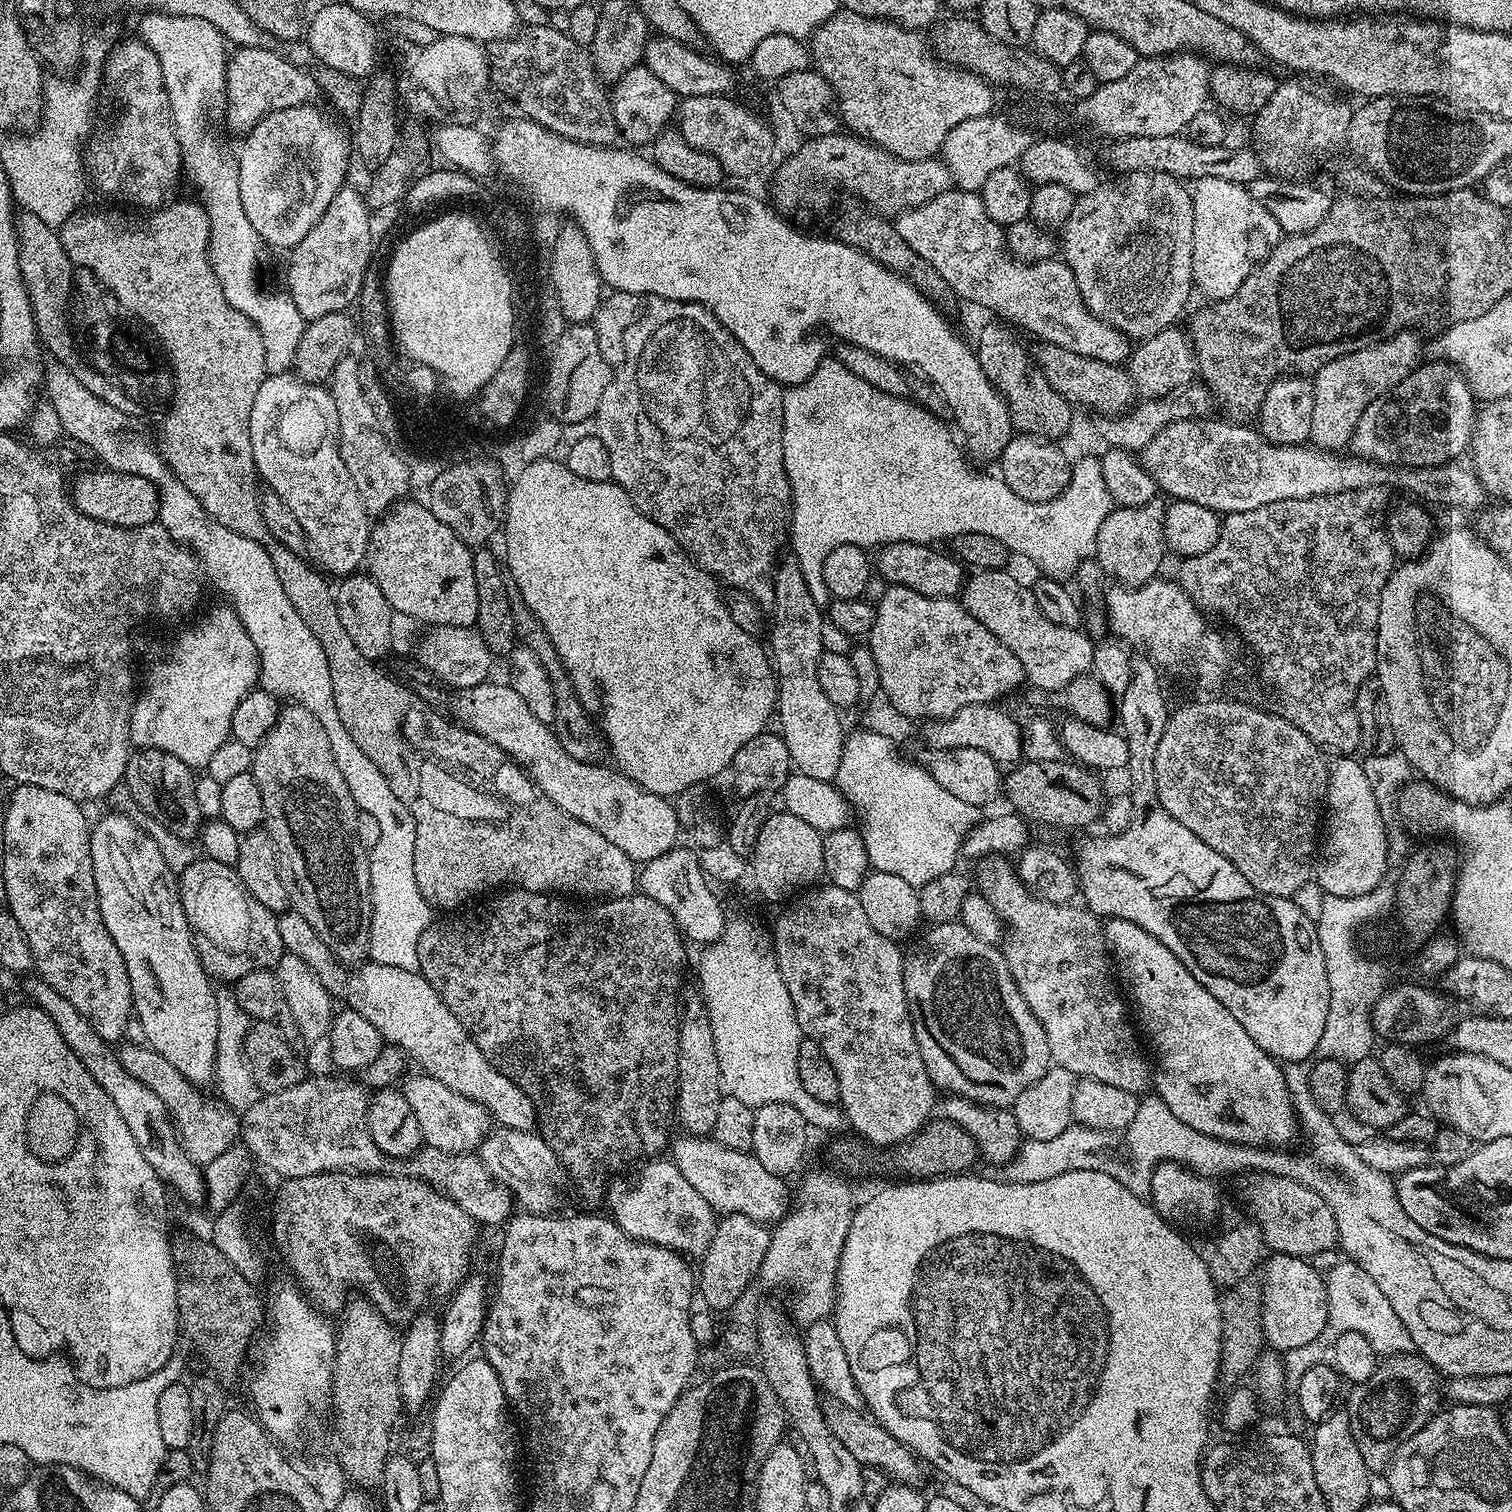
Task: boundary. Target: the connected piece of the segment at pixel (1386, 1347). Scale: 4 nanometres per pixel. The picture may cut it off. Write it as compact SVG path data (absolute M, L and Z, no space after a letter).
M1341 1259L1341 1264L1333 1266L1324 1276L1326 1298L1328 1299L1328 1328L1333 1333L1357 1332L1374 1346L1377 1357L1399 1356L1402 1352L1413 1351L1410 1330L1402 1326L1402 1318L1394 1314L1394 1306L1386 1302L1386 1294L1378 1290L1374 1278L1362 1270L1353 1260Z

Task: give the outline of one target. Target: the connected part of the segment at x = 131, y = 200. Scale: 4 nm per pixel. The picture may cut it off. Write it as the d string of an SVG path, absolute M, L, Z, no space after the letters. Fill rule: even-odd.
M139 38L124 40L115 45L104 65L104 76L116 87L116 96L126 111L120 116L120 125L112 132L112 144L87 145L84 154L84 166L89 181L96 183L96 188L112 200L121 200L124 204L137 204L140 210L155 210L161 207L173 195L176 179L181 179L182 165L180 147L170 114L170 98L166 98L166 82L162 82L162 66L158 54Z

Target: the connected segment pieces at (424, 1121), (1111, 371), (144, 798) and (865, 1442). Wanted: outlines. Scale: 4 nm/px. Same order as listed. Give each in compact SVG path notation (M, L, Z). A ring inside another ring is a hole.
M409 1075L403 1081L402 1091L406 1102L410 1102L410 1110L414 1110L414 1118L418 1118L423 1143L448 1153L475 1153L490 1131L488 1111L478 1102L467 1100L462 1094L450 1090L450 1086L442 1086L438 1078L419 1075Z
M1041 343L1039 347L1040 349L1035 349L1034 352L1036 363L1046 374L1050 386L1054 386L1054 390L1058 390L1058 394L1062 394L1062 398L1066 398L1069 404L1097 408L1098 411L1104 412L1100 414L1119 414L1133 407L1138 393L1136 383L1129 376L1127 367L1098 362L1098 358L1074 354L1074 350L1066 350L1057 344Z
M141 748L129 755L122 784L123 787L128 787L129 794L144 816L162 822L162 826L166 826L170 834L178 834L178 838L191 841L202 827L202 817L194 795L196 778L197 773L190 766L186 766L182 758L166 754L166 750Z
M825 1399L822 1404L826 1426L834 1433L834 1438L854 1454L854 1458L866 1468L877 1468L888 1477L889 1481L898 1484L919 1485L921 1461L912 1449L907 1448L894 1434L886 1431L881 1424L877 1424L871 1415L865 1414L861 1409L851 1408L837 1400Z

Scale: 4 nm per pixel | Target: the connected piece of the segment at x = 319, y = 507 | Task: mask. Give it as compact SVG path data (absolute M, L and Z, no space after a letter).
M283 372L277 376L265 375L262 386L258 386L258 394L254 398L254 406L250 410L250 450L254 450L254 462L256 463L257 477L267 487L282 498L286 505L290 506L292 514L298 518L298 523L302 526L302 530L307 536L307 543L310 545L311 551L316 551L316 556L320 559L319 567L325 573L331 574L336 578L351 576L357 571L356 568L365 563L368 555L368 534L370 531L370 517L366 506L362 506L362 498L358 494L358 486L354 486L354 478L350 478L350 470L346 470L346 462L342 462L342 454L340 453L340 431L338 430L338 410L334 406L334 398L331 391L324 384L311 384L300 379L295 374Z

